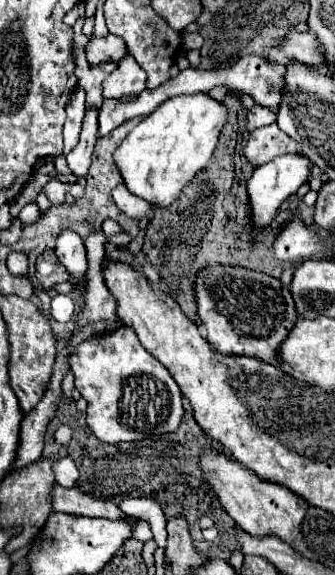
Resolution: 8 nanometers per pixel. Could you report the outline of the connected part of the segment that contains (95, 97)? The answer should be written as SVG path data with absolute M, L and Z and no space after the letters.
M80 18L76 21L76 25L72 27L74 29L74 47L72 47L72 57L74 57L74 63L76 63L76 77L78 77L78 85L86 91L86 109L100 109L102 107L102 81L110 75L104 71L104 65L100 67L92 67L88 61L86 61L86 53L84 53L84 47L86 43L90 41L88 37L82 35L82 28L84 25L84 19Z

